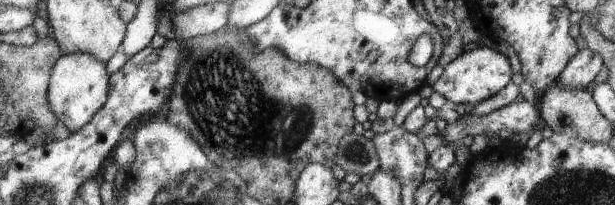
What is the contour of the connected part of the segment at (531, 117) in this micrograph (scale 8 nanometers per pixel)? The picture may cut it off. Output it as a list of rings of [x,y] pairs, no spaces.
[[[519,99],[486,116],[476,116],[471,113],[461,115],[459,121],[447,125],[437,134],[445,144],[462,141],[467,135],[472,135],[472,137],[481,133],[493,135],[503,129],[512,134],[527,133],[530,136],[538,129],[537,125],[541,123],[541,117],[542,113],[535,107],[534,102]]]

